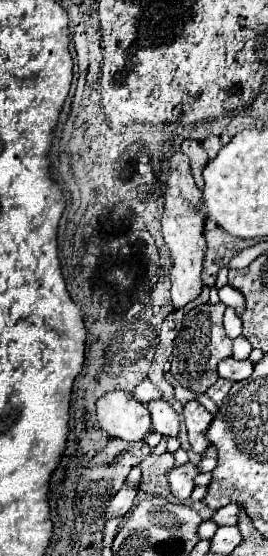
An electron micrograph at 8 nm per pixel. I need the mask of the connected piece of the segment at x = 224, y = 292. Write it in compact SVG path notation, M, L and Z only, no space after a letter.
M226 284L226 288L220 290L220 301L226 306L234 308L238 316L242 316L244 310L246 310L246 300L244 300L242 292L232 288L232 286L228 286L228 284Z

